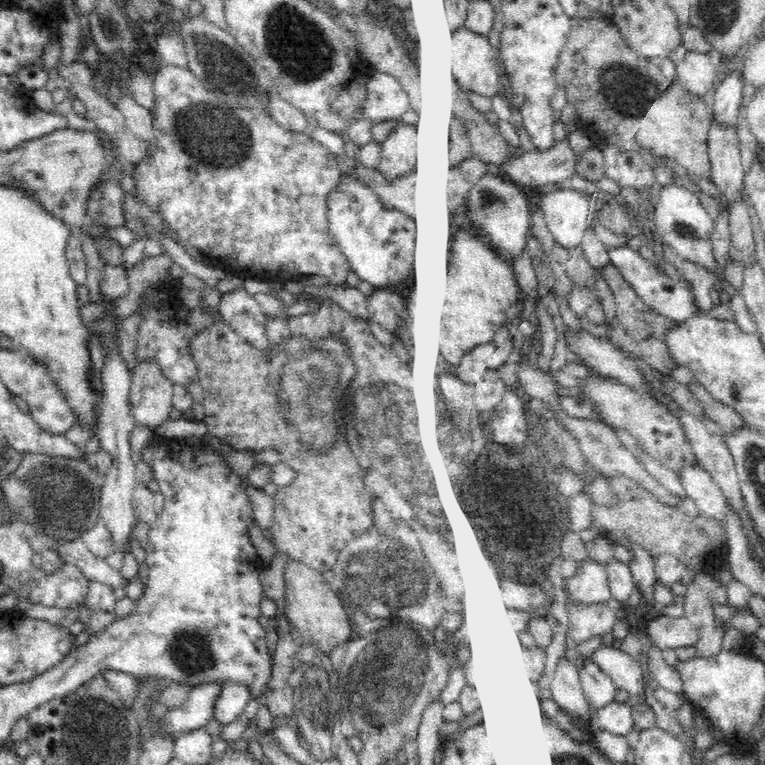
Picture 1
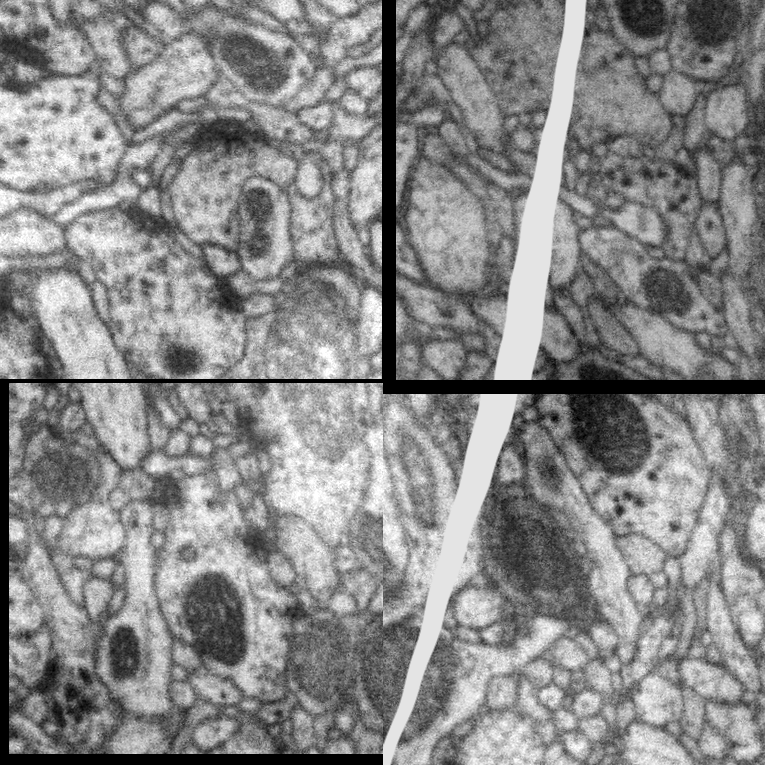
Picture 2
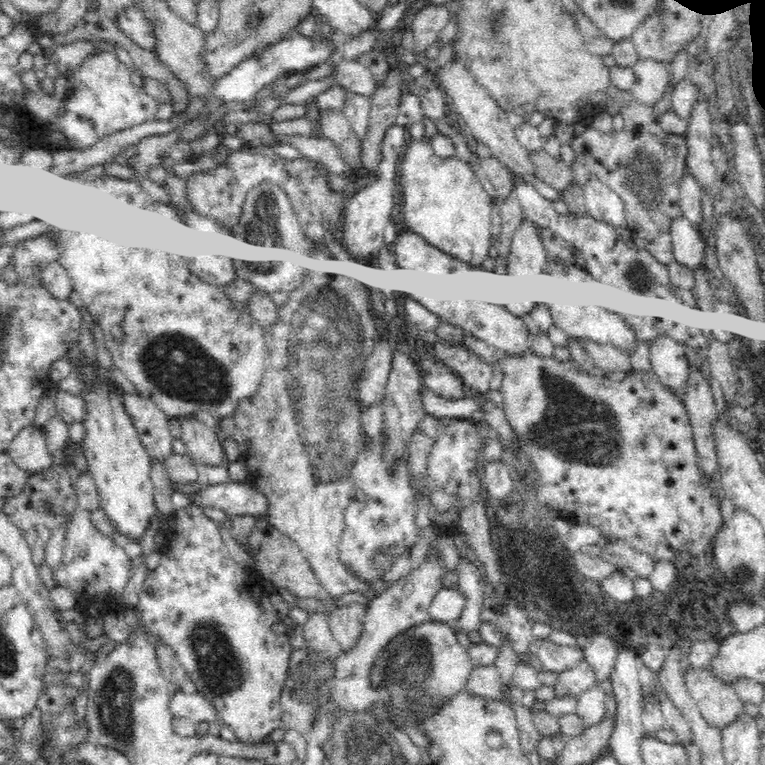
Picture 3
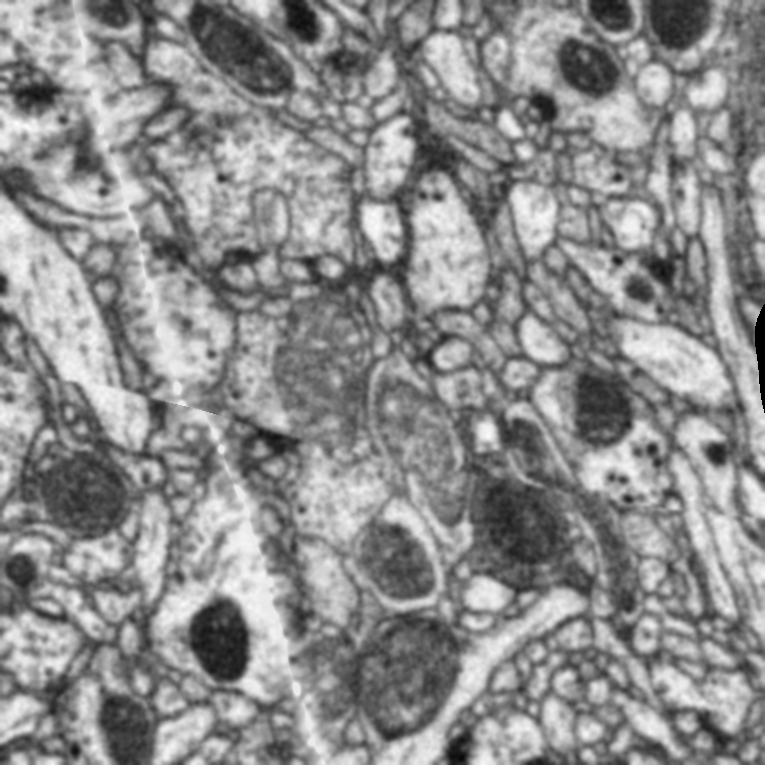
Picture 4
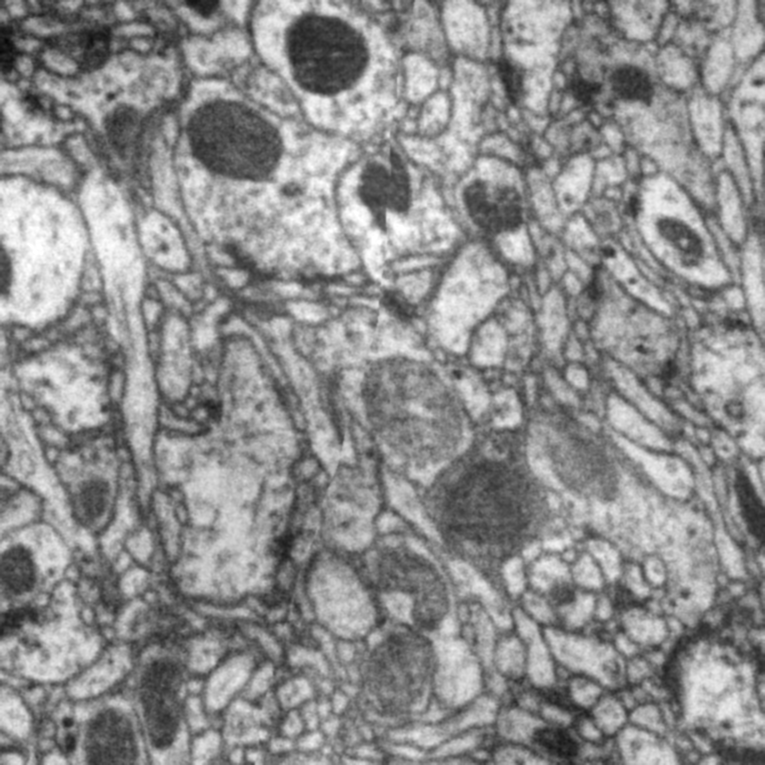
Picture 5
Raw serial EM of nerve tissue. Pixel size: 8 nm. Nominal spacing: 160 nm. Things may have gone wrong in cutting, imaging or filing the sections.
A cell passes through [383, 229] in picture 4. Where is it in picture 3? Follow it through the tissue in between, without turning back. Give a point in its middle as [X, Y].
[493, 323]

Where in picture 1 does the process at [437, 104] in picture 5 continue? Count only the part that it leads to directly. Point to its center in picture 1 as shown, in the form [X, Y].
[398, 155]

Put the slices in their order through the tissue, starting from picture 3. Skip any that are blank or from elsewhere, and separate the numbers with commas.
3, 2, 4, 1, 5

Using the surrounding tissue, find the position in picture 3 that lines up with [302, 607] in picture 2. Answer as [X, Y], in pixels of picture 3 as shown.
[298, 634]

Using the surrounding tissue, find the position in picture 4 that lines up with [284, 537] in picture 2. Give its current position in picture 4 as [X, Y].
[294, 547]

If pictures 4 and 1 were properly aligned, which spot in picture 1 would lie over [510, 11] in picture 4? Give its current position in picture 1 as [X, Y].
[533, 25]

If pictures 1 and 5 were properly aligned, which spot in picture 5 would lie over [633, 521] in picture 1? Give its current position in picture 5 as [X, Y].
[614, 521]

